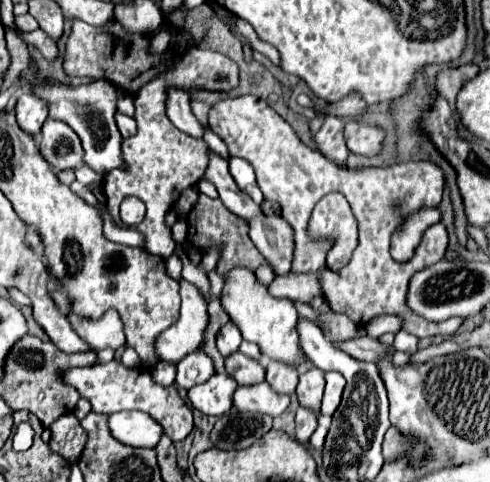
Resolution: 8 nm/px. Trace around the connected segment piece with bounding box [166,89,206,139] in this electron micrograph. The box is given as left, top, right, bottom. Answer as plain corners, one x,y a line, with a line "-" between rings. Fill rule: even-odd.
168,89
168,101
166,101
166,107
168,107
168,119
184,133
188,133
190,137
196,137
196,139
202,139
204,137
204,129
206,125
202,125
192,109
190,109
190,95
186,91
180,91
180,89

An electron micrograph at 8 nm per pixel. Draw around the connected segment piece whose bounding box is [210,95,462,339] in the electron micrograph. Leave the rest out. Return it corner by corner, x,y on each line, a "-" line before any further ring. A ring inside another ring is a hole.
254,95
218,101
210,109
210,129
228,145
232,157
246,159
254,167
264,197
278,201
282,205
282,217
294,227
296,233
296,253
292,261
292,273
308,273
308,271
318,273
322,277
324,297
336,313
344,313
358,325
366,325
370,319
384,313
402,315
404,329
420,339
436,335
452,335
460,327
462,321
458,321
456,317
430,323
424,317
412,313
408,305
404,305
412,273
418,273
420,269
426,269
428,265
434,265
444,257
448,249
446,227
442,223
432,225
424,233
422,245
416,249
416,255
408,263
396,263
390,257
390,237
394,229
402,223
402,219
420,207
436,207
442,201
444,173
436,163
408,161
392,165
388,169
364,169
364,171
342,169
340,165
328,161
320,151
304,145
294,133
294,129
286,121
282,121
282,117
276,115
276,111
270,109
264,99
-
308,221
312,237
334,237
334,247
330,249
328,257
326,257
326,239
314,241
308,237

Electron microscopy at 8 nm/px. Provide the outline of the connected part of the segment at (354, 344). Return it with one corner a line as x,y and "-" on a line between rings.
368,335
354,337
352,341
340,341
338,347
358,361
372,361
372,363
376,363
382,357
380,353
394,351
394,347
388,347
388,345
384,345
378,339
372,339

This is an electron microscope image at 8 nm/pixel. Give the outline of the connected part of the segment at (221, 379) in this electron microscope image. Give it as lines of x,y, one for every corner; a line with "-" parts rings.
214,375
202,385
196,385
188,391
188,399
194,409
200,409
204,415
224,415
232,407
232,393
238,389
238,383
230,375

